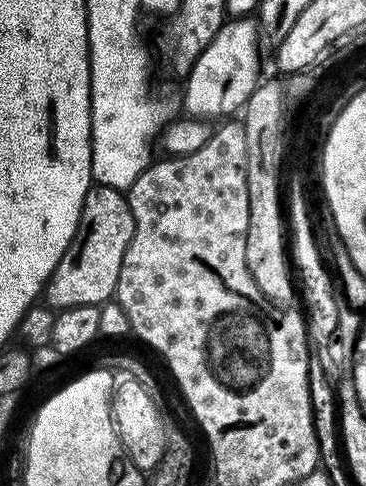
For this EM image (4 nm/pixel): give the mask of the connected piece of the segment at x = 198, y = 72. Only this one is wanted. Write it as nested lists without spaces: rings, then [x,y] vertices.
[[[251,17],[232,18],[209,41],[207,48],[197,57],[185,80],[183,91],[186,114],[204,121],[219,121],[246,107],[247,99],[261,82],[259,76],[260,33],[256,20]]]

